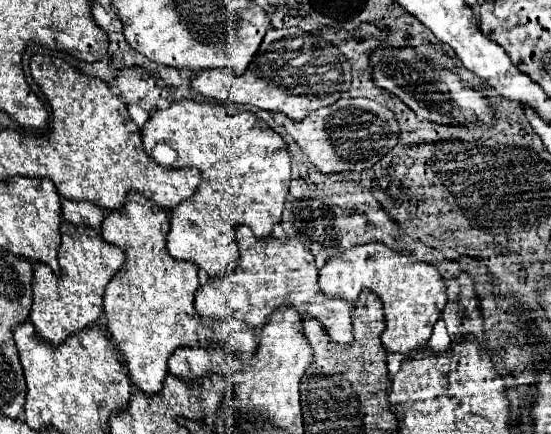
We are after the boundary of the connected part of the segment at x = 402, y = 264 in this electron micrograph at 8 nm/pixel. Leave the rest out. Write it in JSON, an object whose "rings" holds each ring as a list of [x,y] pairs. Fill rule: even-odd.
{"rings":[[[365,243],[337,253],[325,261],[325,267],[319,271],[319,287],[329,297],[343,297],[349,303],[355,303],[363,289],[371,289],[379,295],[385,309],[385,335],[383,345],[389,353],[413,355],[427,347],[435,321],[441,317],[441,311],[447,303],[445,283],[435,265],[401,255],[399,251],[383,243]]]}

